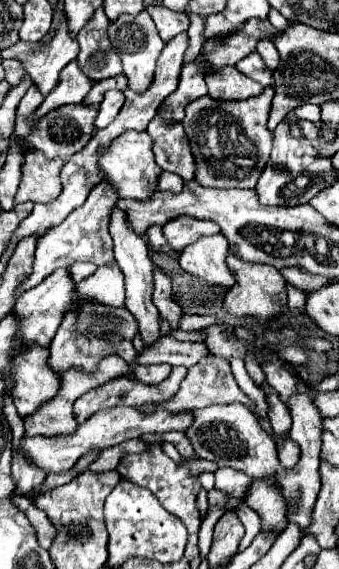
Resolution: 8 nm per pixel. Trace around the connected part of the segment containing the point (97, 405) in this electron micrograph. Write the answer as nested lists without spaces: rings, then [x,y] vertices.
[[[175,366],[173,372],[161,386],[149,386],[143,382],[129,382],[127,378],[113,378],[103,386],[97,386],[89,390],[87,394],[79,396],[73,402],[73,414],[79,424],[87,422],[95,412],[105,408],[117,408],[117,406],[137,406],[145,404],[149,400],[161,402],[173,396],[179,390],[179,384],[187,376],[187,368]]]

